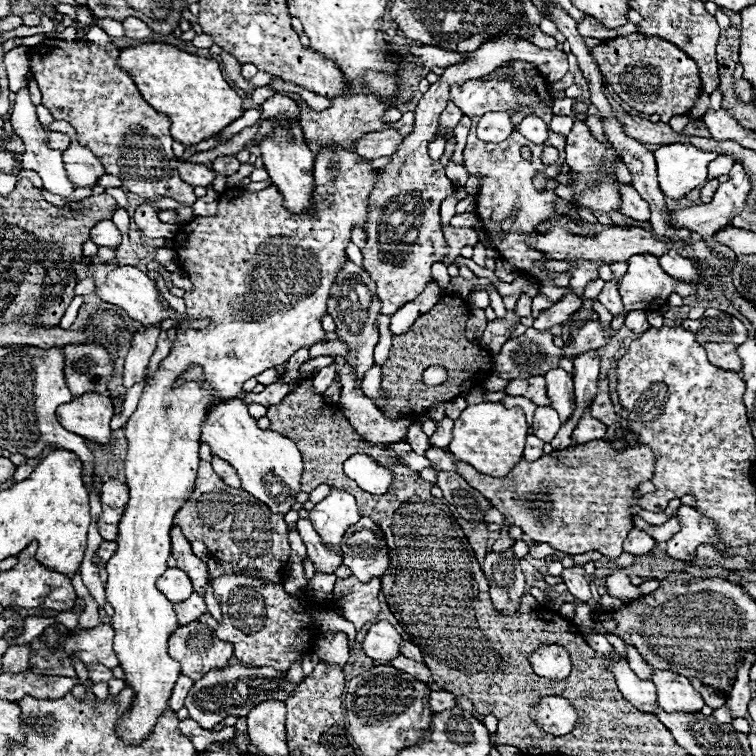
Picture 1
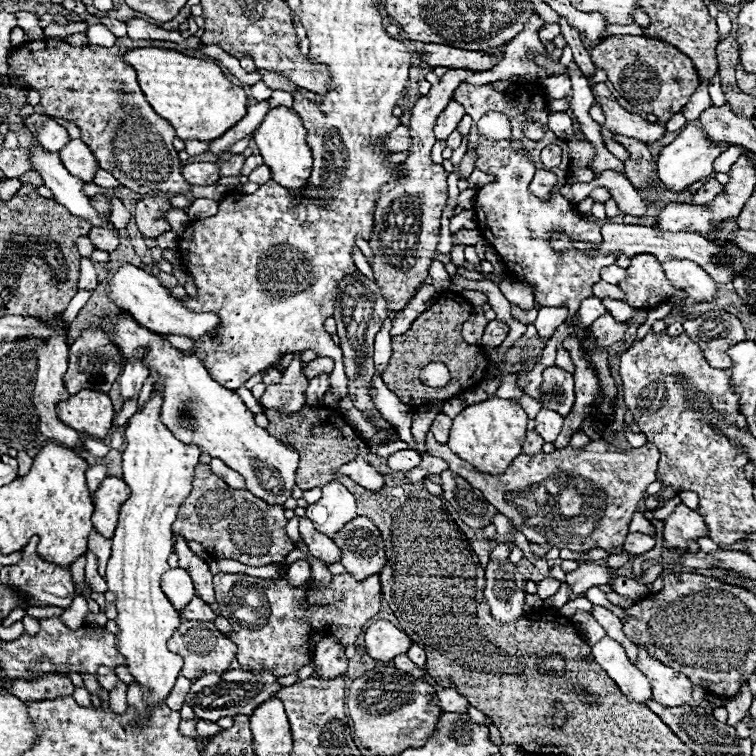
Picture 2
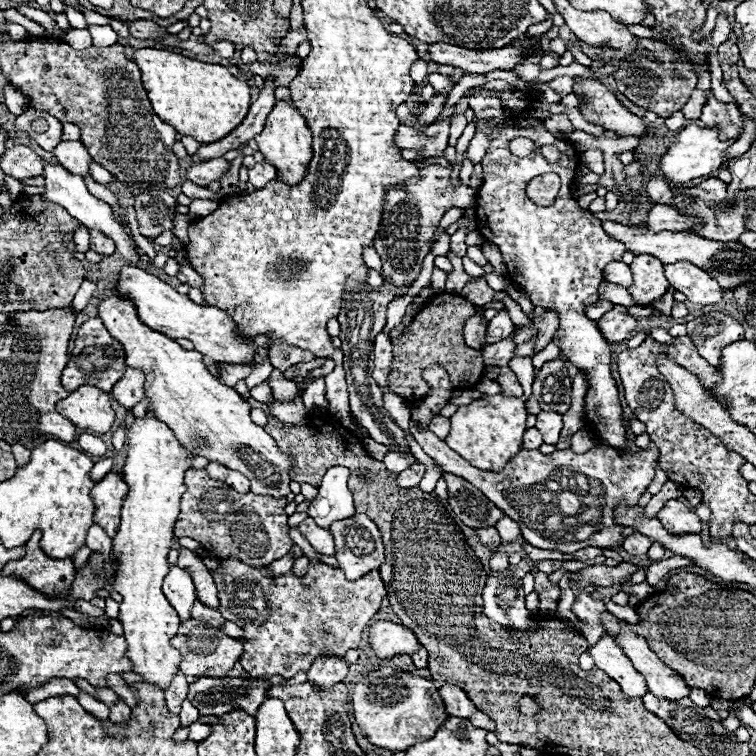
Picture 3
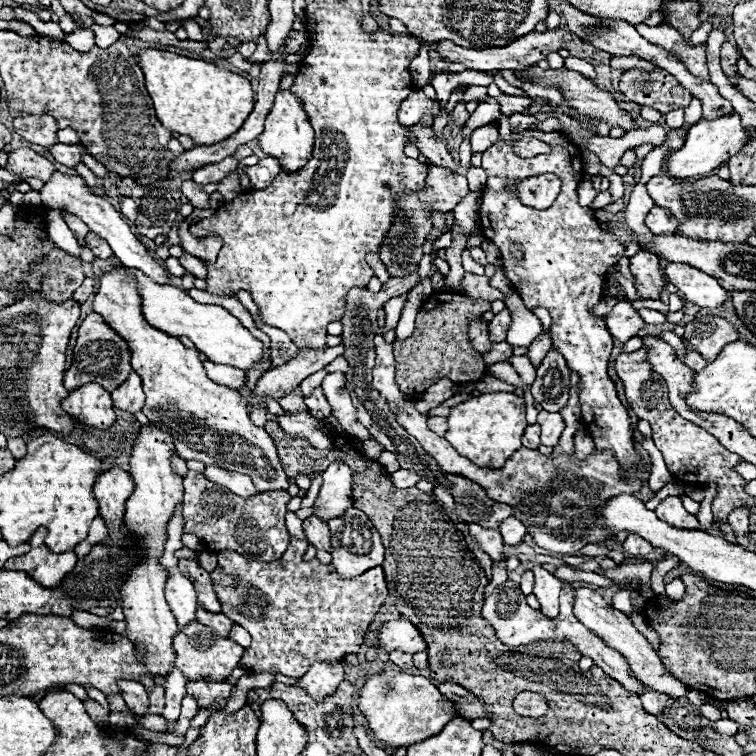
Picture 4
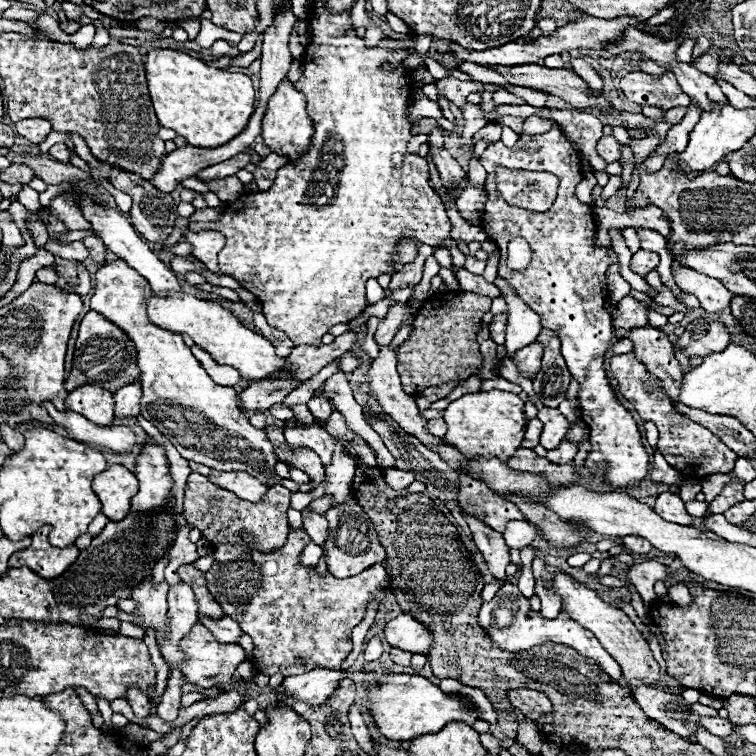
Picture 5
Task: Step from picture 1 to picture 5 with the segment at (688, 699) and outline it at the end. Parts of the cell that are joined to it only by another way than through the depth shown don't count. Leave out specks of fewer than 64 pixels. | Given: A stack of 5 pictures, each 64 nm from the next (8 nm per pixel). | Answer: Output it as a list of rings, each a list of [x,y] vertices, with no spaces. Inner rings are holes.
[[[556,570],[552,574],[550,590],[556,592],[562,598],[562,610],[566,612],[566,616],[572,618],[572,620],[576,620],[580,626],[586,626],[590,632],[594,632],[594,636],[608,650],[608,654],[616,658],[616,662],[622,666],[622,676],[626,680],[634,680],[636,678],[636,680],[642,680],[642,684],[662,682],[660,680],[660,666],[652,658],[652,652],[648,648],[648,642],[636,630],[636,626],[630,620],[630,616],[626,616],[622,610],[606,604],[594,590],[590,590],[584,584],[576,582],[574,578],[570,578],[562,570]]]

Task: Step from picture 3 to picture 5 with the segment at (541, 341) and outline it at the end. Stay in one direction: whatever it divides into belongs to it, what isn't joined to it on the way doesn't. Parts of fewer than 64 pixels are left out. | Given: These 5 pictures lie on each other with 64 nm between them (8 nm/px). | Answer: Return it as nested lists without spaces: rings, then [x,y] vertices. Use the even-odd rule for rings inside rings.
[[[532,342],[530,346],[524,346],[522,350],[516,350],[512,356],[518,372],[524,378],[534,378],[540,370],[540,360],[542,360],[542,346],[538,342]]]

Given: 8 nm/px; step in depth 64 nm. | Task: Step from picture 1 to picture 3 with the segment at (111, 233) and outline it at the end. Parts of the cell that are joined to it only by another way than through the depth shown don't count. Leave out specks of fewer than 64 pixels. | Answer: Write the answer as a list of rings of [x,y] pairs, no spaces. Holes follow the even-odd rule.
[[[90,230],[90,250],[98,252],[102,256],[112,256],[114,254],[114,242],[110,242],[110,238],[106,238],[98,230]]]

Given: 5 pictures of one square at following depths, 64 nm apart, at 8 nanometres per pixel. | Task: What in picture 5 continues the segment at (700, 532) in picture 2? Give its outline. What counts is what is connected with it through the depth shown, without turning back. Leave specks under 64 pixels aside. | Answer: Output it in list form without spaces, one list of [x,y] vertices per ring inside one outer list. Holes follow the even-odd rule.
[[[662,492],[656,496],[654,512],[660,518],[666,518],[668,522],[676,522],[682,526],[690,526],[694,522],[694,518],[686,512],[684,502],[678,498],[678,494],[672,494],[672,492]]]

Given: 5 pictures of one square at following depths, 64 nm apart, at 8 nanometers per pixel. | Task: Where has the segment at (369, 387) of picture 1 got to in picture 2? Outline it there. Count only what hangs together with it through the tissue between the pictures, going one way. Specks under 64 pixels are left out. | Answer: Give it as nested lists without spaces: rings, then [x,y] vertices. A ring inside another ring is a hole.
[[[376,374],[372,376],[372,386],[374,386],[372,400],[374,400],[376,408],[380,410],[380,414],[388,422],[392,422],[392,426],[398,430],[400,440],[404,440],[410,448],[416,450],[416,442],[414,442],[414,438],[410,434],[410,422],[412,422],[412,410],[410,410],[410,406],[404,404],[404,402],[400,402],[400,398],[394,392],[390,392],[386,388],[386,384],[382,382],[382,378],[376,376]]]

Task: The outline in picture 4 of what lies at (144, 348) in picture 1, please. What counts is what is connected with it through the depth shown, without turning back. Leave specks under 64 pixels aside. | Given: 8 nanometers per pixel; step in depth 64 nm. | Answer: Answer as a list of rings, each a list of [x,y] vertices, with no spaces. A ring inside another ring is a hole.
[[[132,372],[124,384],[120,384],[116,390],[112,390],[112,400],[118,410],[130,412],[130,414],[142,410],[144,392],[142,392],[140,376],[136,372]]]

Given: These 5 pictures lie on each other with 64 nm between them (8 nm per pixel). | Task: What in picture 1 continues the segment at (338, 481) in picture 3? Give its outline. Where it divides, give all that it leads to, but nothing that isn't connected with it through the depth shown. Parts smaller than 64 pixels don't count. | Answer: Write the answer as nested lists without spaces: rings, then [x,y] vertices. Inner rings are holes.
[[[332,488],[328,496],[310,510],[314,530],[324,538],[326,546],[340,552],[340,540],[348,526],[360,520],[356,500],[346,490]]]

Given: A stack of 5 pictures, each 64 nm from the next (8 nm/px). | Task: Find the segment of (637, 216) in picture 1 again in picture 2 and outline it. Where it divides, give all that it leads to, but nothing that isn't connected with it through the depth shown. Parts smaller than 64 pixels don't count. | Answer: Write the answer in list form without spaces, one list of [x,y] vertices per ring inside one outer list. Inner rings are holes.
[[[604,170],[596,180],[590,182],[590,186],[592,188],[606,186],[624,214],[630,214],[630,216],[644,216],[646,214],[644,200],[638,196],[638,192],[630,184],[630,180],[624,178],[624,174],[616,172],[616,170]]]

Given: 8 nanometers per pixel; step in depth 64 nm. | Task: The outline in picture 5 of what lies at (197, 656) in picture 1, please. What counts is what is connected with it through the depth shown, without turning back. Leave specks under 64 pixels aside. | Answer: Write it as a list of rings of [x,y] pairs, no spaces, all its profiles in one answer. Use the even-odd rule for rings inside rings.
[[[200,622],[194,624],[192,630],[190,630],[190,634],[180,640],[180,650],[188,654],[186,664],[180,668],[182,674],[186,676],[188,682],[198,684],[198,686],[202,686],[202,688],[210,688],[210,686],[228,682],[228,680],[234,676],[236,666],[246,660],[246,654],[244,654],[244,650],[242,650],[238,644],[232,644],[232,646],[220,644],[220,642],[206,630],[206,626],[202,626]]]

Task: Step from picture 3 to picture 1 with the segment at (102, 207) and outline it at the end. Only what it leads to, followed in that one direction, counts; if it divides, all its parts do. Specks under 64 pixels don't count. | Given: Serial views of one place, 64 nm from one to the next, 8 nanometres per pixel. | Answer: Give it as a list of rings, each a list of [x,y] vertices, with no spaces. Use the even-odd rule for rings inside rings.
[[[22,88],[20,92],[16,92],[14,96],[14,108],[12,108],[12,114],[10,114],[10,120],[12,120],[12,128],[14,132],[24,140],[26,144],[26,152],[22,156],[22,168],[26,170],[34,170],[40,174],[40,178],[44,180],[44,188],[50,190],[52,194],[58,194],[62,198],[68,198],[66,200],[66,206],[70,206],[72,210],[80,210],[80,202],[74,198],[74,184],[68,180],[66,176],[66,170],[64,170],[64,162],[62,162],[62,152],[60,150],[52,150],[46,146],[46,134],[38,122],[38,116],[36,116],[36,106],[32,104],[30,100],[30,94],[28,94],[28,88]]]

